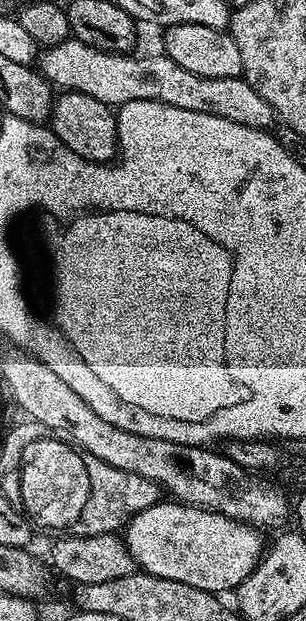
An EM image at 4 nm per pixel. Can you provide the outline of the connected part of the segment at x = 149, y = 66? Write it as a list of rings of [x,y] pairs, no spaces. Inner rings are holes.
[[[67,39],[49,46],[41,54],[40,72],[51,86],[59,90],[92,95],[92,99],[100,99],[100,103],[111,107],[133,101],[159,101],[184,111],[216,115],[249,129],[269,130],[270,124],[276,121],[275,111],[268,99],[259,95],[243,76],[204,79],[204,75],[192,75],[192,71],[184,71],[184,67],[172,63],[172,59],[165,55],[134,56],[130,53],[100,51],[96,47],[88,47],[88,43]]]

